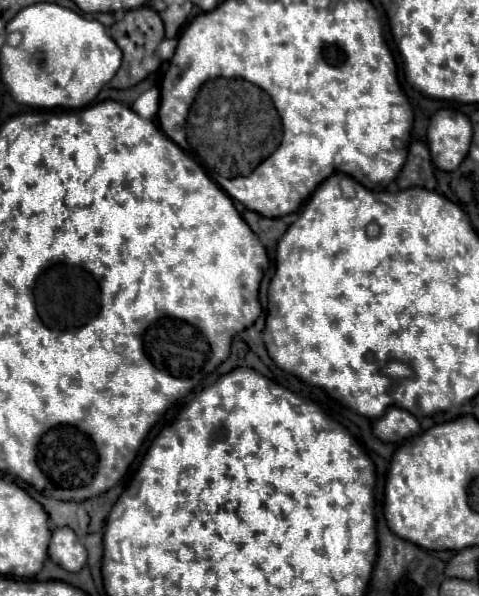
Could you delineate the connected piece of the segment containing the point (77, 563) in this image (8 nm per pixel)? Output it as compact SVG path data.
M61 527L61 529L55 529L51 535L49 557L53 563L63 567L65 571L77 573L87 561L87 551L69 527Z

